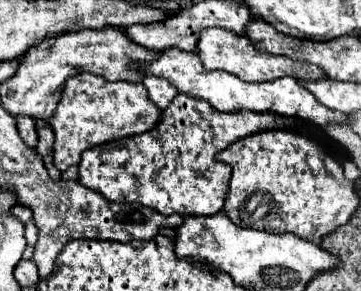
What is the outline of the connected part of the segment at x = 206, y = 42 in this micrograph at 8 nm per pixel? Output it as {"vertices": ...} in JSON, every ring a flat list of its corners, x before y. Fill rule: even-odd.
{"vertices":[[226,29,202,31,200,41,198,41,198,55,206,69,224,69,228,73,238,75,242,81,248,81,248,83,262,83,262,81,280,79,280,77,294,77,294,79,304,79,304,81,324,79,324,71,318,65,298,63,298,61,292,61,290,57,280,57,280,55,272,55,266,51,258,51,254,49,248,37,234,35,232,31,226,31]]}

